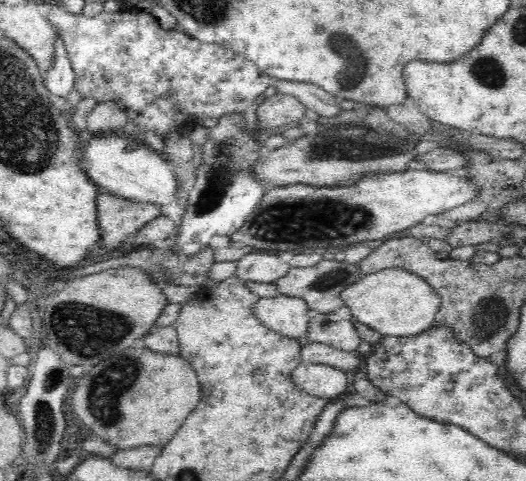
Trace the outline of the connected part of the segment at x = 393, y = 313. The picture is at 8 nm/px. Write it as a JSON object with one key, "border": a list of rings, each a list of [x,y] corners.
{"border":[[[399,266],[363,275],[358,282],[342,289],[341,297],[356,320],[388,336],[420,334],[430,329],[441,306],[440,295],[426,279]]]}

